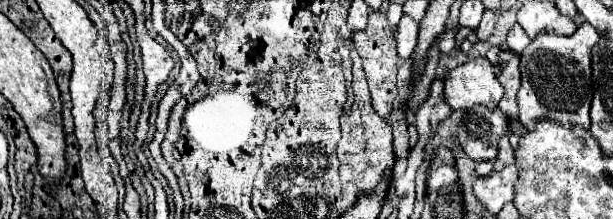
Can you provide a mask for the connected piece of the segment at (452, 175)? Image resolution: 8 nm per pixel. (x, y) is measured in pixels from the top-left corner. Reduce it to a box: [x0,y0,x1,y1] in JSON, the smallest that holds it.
[426,165,458,189]

